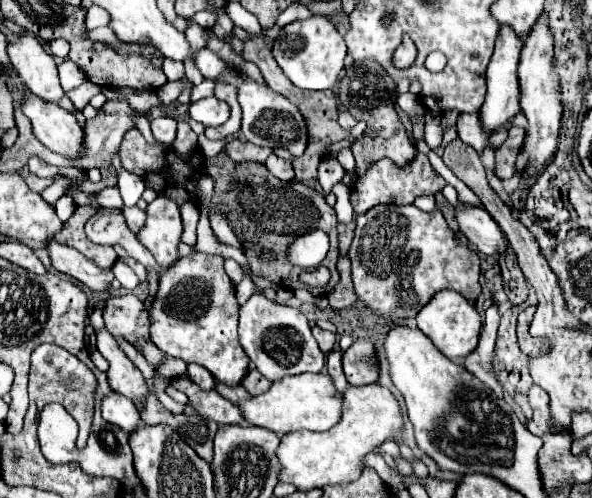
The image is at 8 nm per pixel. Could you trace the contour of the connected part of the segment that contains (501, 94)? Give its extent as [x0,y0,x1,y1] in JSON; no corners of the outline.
[479,27,523,133]

